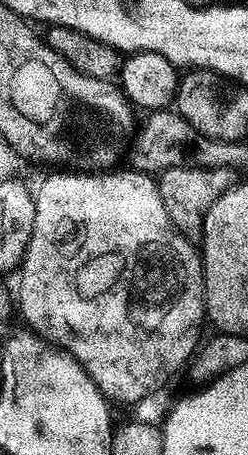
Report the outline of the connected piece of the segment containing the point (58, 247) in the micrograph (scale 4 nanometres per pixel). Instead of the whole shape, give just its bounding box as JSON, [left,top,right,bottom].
[16,170,207,404]

